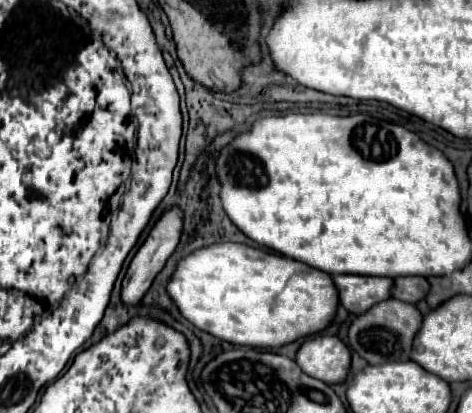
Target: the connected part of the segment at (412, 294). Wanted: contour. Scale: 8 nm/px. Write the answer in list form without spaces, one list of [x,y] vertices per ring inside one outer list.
[[[401,276],[393,278],[393,292],[391,298],[399,298],[403,302],[419,302],[427,294],[427,280],[421,276]]]

